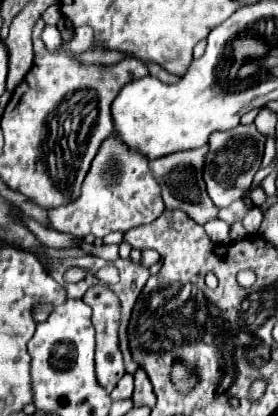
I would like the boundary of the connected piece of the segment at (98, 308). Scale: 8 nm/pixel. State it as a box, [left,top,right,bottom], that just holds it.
[84,283,124,393]

